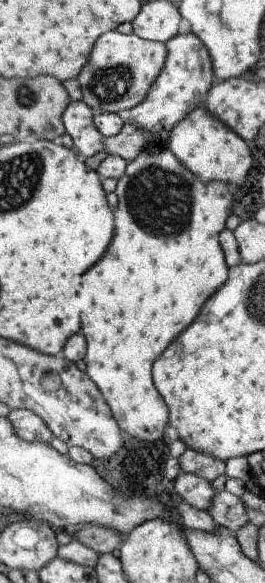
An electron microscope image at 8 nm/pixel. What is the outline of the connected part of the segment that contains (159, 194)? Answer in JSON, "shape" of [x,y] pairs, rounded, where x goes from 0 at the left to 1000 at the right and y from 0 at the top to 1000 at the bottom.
{"shape":[[[615,249],[536,257],[502,276],[483,278],[430,329],[445,352],[430,364],[419,420],[396,437],[298,475],[298,485],[283,485],[283,475],[245,482],[223,509],[245,513],[245,533],[268,537],[275,547],[253,551],[253,557],[298,554],[291,571],[328,581],[317,612],[328,643],[389,676],[453,738],[532,756],[581,758],[623,746],[615,739],[638,708],[570,654],[570,630],[623,595],[743,544],[743,523],[758,530],[789,506],[804,506],[857,479],[864,456],[826,401],[849,393],[849,379],[875,365],[887,324],[845,310],[758,310]]]}

